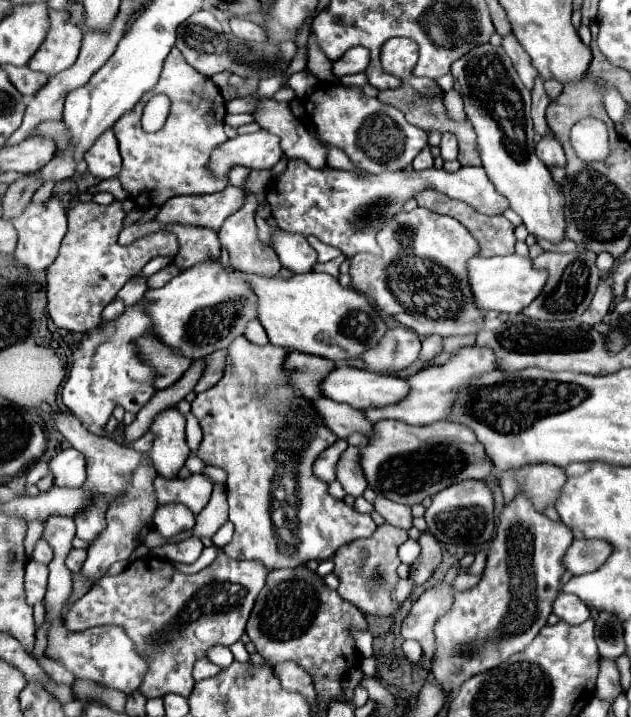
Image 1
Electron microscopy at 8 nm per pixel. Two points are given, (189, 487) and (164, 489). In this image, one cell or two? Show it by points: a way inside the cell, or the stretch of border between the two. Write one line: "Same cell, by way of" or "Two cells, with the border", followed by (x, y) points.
Same cell, by way of (177, 486)

